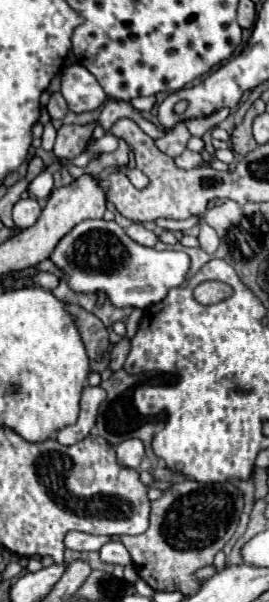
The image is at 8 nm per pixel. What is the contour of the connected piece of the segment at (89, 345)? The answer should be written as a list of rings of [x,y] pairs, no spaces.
[[[69,305],[69,311],[77,319],[77,325],[81,329],[81,337],[83,337],[83,343],[85,343],[89,359],[101,361],[103,353],[109,347],[109,333],[107,333],[105,325],[93,313],[85,311],[79,305]]]

